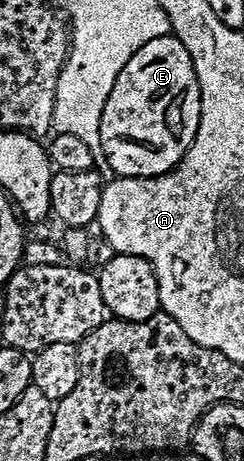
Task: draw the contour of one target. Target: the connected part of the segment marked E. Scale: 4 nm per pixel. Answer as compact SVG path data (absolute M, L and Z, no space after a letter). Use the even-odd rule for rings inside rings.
M172 33L147 40L147 44L143 44L143 48L139 48L139 52L135 52L127 64L123 64L123 72L119 72L115 88L111 88L107 104L103 104L99 124L100 153L105 153L110 168L114 170L112 173L122 178L154 178L166 174L177 165L195 140L200 115L201 89L187 48L183 48L181 41Z

